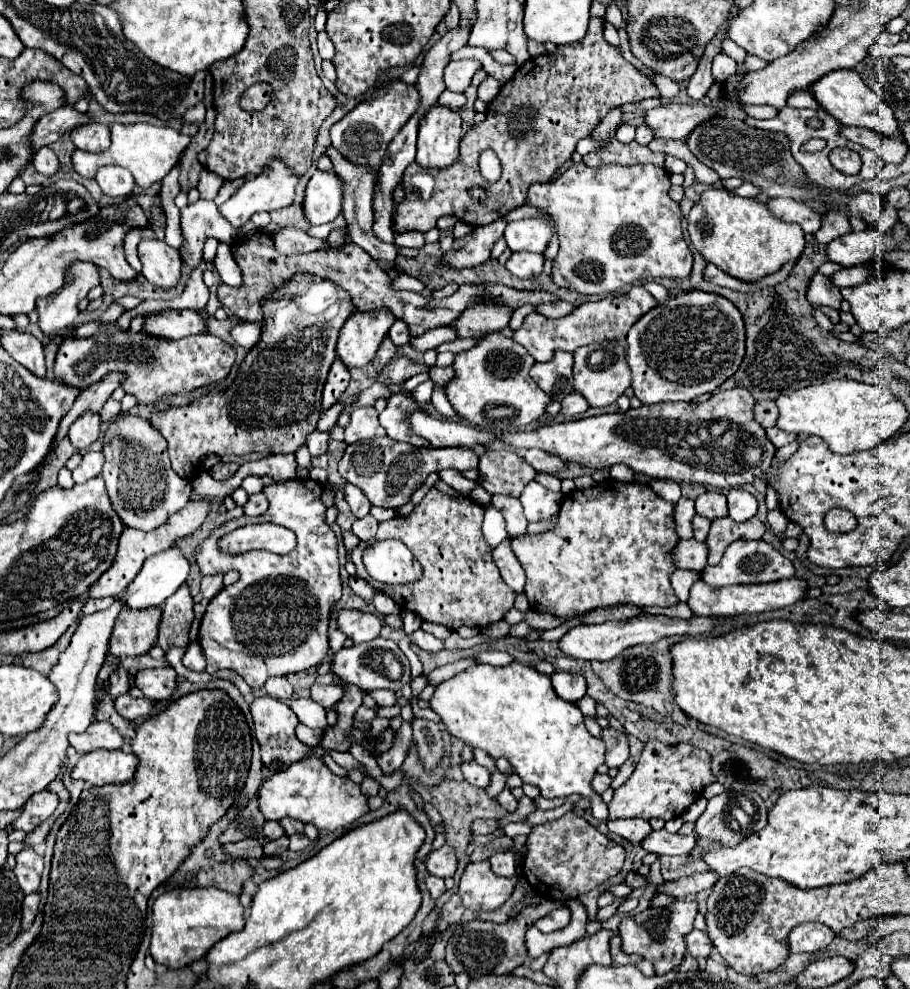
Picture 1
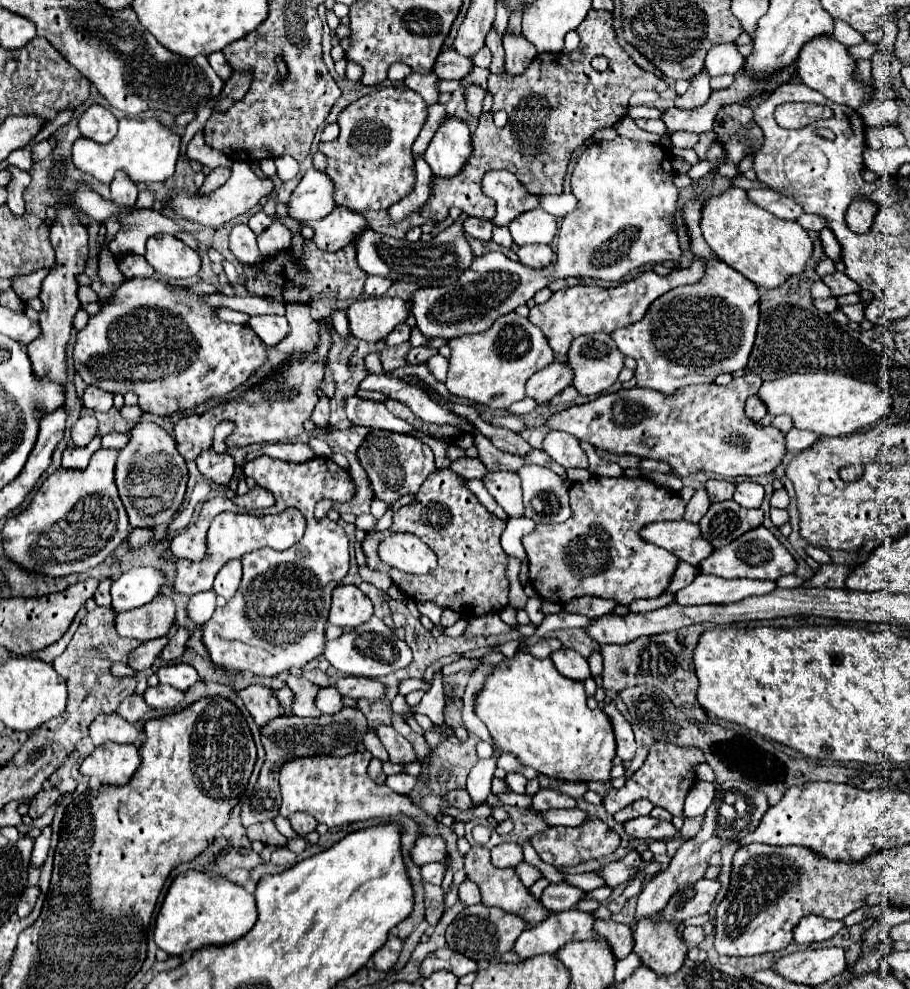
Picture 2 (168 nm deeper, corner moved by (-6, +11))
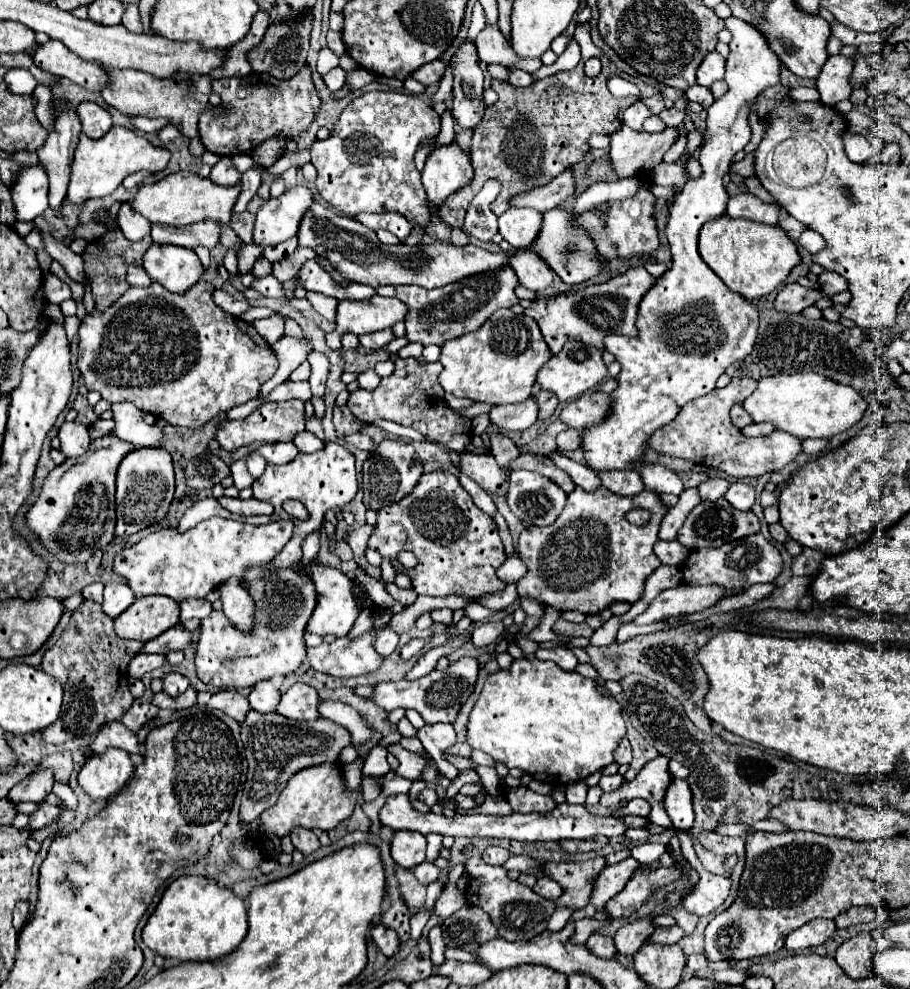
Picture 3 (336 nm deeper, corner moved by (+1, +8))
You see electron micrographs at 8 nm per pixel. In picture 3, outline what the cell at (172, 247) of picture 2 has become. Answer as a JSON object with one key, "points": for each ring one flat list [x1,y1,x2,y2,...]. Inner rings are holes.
{"points":[[153,244,147,250,143,268,151,280,159,282,175,294,185,294,189,286,195,286,205,274,203,264,193,250,161,244]]}

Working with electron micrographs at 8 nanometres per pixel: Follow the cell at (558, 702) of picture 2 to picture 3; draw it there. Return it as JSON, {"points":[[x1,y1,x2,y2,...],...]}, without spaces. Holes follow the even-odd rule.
{"points":[[527,656,519,658,519,660,513,660,507,670,497,670,495,674,489,674,489,678,485,680,483,692,481,692,477,704,473,706,467,722,467,742,471,748,479,748,479,750,487,752,493,760,505,762,509,768,521,768,523,772,531,774,535,780,549,782,549,784,563,784,563,786,573,784,573,782,581,782,589,774,609,766,613,762,613,750,617,748,617,744,623,738,625,738,625,720,623,720,623,714,621,714,621,702,615,700,615,696,601,694,599,688,597,688,597,680,585,678,585,676,581,676,577,672,567,672,567,670,559,668,557,664,553,664,553,662,541,662,537,658,527,658]]}

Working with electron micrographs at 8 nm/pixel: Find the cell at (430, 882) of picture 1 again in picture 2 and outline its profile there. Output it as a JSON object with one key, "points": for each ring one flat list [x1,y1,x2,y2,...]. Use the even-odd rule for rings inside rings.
{"points":[[430,863,430,865,422,865,420,871,422,871,422,879,424,881,428,881,432,885,442,885,446,867,442,863]]}

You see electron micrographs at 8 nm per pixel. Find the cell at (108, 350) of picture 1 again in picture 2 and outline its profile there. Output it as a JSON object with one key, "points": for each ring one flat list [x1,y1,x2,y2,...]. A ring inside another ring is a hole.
{"points":[[132,279,128,283,124,283,118,291,116,291,116,297,114,301,106,303,104,309,98,313,98,315,92,315,88,325,78,331,76,335,76,345,74,345,74,369,76,373,88,383,88,385,94,385,94,387,100,387,100,389,106,389,106,391,120,391,120,393,126,393,126,391,134,391,138,397,140,397,140,409,142,411,148,411,148,413,154,413,154,415,172,415,176,413,178,409,188,409,188,407,194,407,198,403,204,403,206,399,214,397,214,395,226,395,230,393,234,387,242,385,262,363,266,361,266,353,264,353,264,347,258,339,256,333,250,331,248,325,234,325,234,323,224,323,216,317,216,309,214,307,208,307,200,301,200,295,194,295,194,297,188,297,188,295,176,295,172,291,170,285,162,283,162,281,156,281,156,279]]}

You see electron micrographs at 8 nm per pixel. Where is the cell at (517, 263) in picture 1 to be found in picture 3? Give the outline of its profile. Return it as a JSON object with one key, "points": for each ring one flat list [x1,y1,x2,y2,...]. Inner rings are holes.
{"points":[[533,252,515,254,511,268,515,270,519,284,533,292,541,292,553,282,553,274,549,266,545,266,545,262,541,262,541,258,537,258,537,254]]}

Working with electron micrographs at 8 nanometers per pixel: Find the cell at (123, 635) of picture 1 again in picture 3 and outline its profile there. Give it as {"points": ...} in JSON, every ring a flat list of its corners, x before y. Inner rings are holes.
{"points":[[143,596,143,598,137,598,129,606,129,610,125,610,125,614,119,614,115,618,115,632,119,638,147,642,157,638,177,622,179,622,179,604,175,600,171,600,169,596]]}

